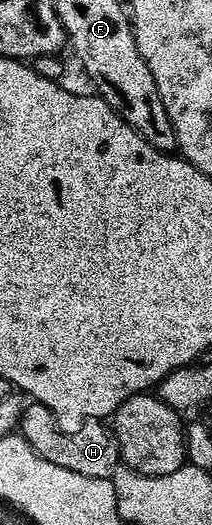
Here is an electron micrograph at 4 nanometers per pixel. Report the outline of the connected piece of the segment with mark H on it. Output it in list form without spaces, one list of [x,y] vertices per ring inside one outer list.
[[[29,402],[22,413],[18,429],[40,458],[86,477],[109,479],[119,468],[121,457],[113,430],[103,425],[99,418],[89,417],[78,428],[67,429],[52,415],[50,408],[38,402]]]

